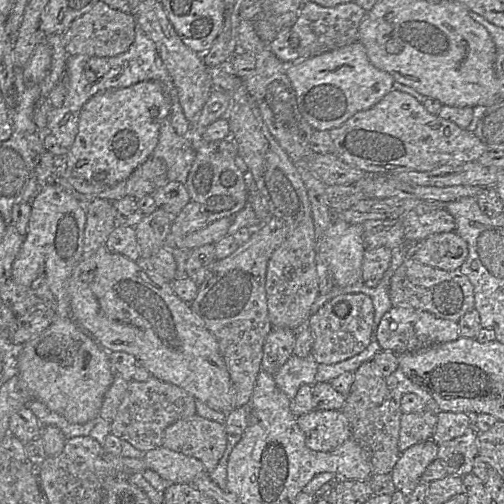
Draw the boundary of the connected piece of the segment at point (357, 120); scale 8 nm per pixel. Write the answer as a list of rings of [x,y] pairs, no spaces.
[[[394,89],[371,108],[355,113],[329,132],[333,154],[368,174],[429,171],[445,164],[477,161],[488,151],[474,133],[429,113],[415,97]]]

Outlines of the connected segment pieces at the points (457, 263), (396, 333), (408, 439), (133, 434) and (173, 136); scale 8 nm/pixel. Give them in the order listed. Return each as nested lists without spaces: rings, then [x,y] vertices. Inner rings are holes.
[[[455,231],[435,233],[422,240],[409,257],[434,268],[458,270],[468,255],[468,245]]]
[[[392,306],[383,315],[376,333],[381,351],[390,351],[397,355],[421,351],[434,345],[454,341],[459,337],[457,322],[439,318],[427,311],[397,306]]]
[[[428,408],[421,412],[402,413],[400,419],[399,451],[432,438],[438,416],[437,410]]]
[[[154,377],[145,382],[131,381],[117,408],[110,433],[147,452],[162,446],[164,431],[169,425],[195,414],[196,399],[184,389]]]
[[[170,114],[161,122],[158,143],[152,156],[166,163],[169,181],[185,185],[196,156],[196,151],[192,148],[192,138],[201,138],[201,135],[192,135],[191,129],[189,135],[177,134],[171,125]]]

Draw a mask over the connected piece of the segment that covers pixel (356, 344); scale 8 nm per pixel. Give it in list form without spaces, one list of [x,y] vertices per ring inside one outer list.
[[[344,293],[335,296],[308,319],[314,338],[311,355],[318,364],[336,364],[361,353],[371,342],[373,322],[374,307],[368,295]]]

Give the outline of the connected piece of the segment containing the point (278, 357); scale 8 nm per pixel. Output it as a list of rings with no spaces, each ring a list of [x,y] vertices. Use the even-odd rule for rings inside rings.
[[[273,327],[263,345],[261,370],[274,375],[293,354],[296,333],[290,328]]]

